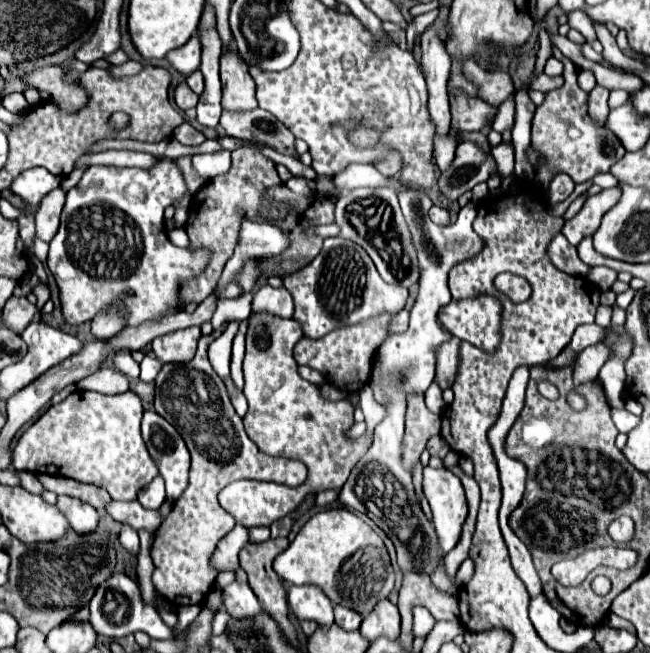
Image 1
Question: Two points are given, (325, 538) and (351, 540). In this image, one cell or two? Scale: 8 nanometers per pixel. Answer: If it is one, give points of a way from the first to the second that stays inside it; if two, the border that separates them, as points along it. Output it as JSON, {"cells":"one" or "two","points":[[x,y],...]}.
{"cells":"one","points":[[338,539]]}

